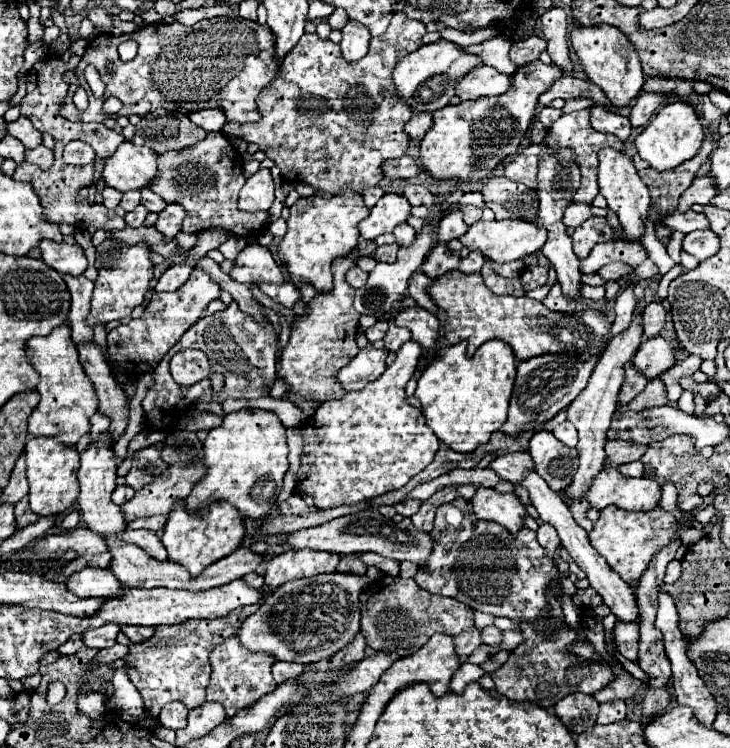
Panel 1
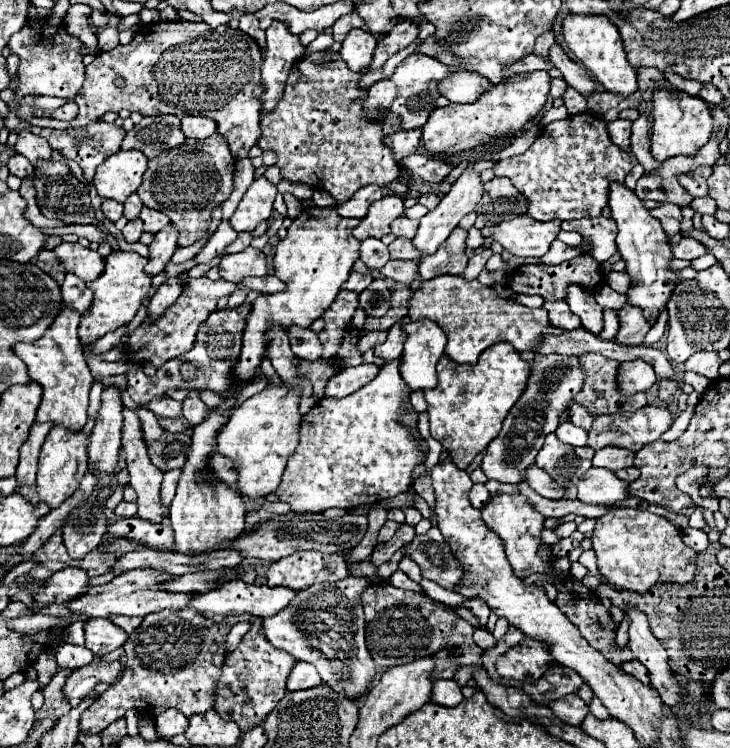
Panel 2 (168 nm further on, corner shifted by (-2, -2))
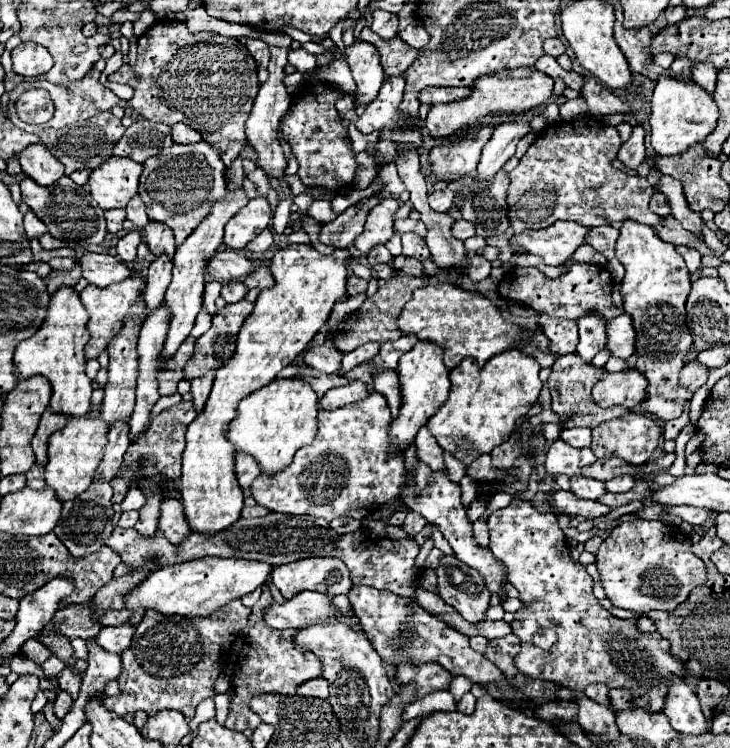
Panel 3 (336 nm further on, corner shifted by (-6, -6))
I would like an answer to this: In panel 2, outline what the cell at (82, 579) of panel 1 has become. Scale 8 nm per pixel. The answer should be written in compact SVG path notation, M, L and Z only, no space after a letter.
M66 567L60 573L54 573L52 579L44 581L44 593L36 593L36 603L50 605L50 603L66 603L72 597L88 591L88 573L80 567Z

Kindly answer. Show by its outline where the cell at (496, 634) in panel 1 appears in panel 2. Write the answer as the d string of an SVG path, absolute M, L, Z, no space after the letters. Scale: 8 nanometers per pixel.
M476 629L476 631L474 631L474 641L476 641L476 645L482 647L484 651L486 651L486 649L492 649L492 647L496 645L494 635L488 633L486 629Z

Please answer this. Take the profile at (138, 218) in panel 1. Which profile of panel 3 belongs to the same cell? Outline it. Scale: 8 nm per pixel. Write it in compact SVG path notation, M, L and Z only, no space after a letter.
M136 231L126 233L126 235L118 241L118 245L116 245L118 257L120 257L124 263L132 263L132 261L136 259L136 247L138 247L140 241L142 241L142 239L140 239L140 233L136 233Z

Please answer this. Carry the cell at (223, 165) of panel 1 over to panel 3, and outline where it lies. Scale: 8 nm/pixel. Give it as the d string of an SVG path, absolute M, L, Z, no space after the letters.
M206 141L162 149L162 153L144 161L138 193L146 203L148 219L170 227L176 237L176 245L182 245L182 241L186 241L196 225L210 213L216 199L228 193L220 153L216 153L216 149Z

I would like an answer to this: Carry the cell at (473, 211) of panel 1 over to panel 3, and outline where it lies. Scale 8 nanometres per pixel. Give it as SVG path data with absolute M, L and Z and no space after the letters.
M458 219L454 225L452 225L452 235L460 241L468 239L474 235L474 225L470 221L464 221L464 219Z

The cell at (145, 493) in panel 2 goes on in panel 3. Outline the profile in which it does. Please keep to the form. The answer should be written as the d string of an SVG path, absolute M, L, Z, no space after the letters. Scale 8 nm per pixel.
M164 499L160 509L162 509L158 521L160 533L164 533L164 537L172 541L172 545L180 545L190 533L194 533L184 517L184 505L178 499Z

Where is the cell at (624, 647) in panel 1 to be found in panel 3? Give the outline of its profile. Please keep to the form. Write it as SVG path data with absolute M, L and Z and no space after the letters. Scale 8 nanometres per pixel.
M610 689L610 707L612 711L624 711L624 709L630 709L632 705L632 697L628 693L624 693L624 689Z

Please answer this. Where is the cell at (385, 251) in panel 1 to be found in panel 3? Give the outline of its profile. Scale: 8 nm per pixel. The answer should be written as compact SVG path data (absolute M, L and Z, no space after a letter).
M404 233L402 235L402 255L414 257L418 261L426 261L426 259L430 259L430 249L428 249L424 237L420 237L416 233Z

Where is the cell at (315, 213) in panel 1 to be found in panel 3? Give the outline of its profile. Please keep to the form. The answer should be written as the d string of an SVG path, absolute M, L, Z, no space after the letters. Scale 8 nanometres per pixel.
M288 245L276 251L270 265L274 287L260 291L254 311L238 331L232 359L216 371L212 393L202 413L186 431L180 493L186 521L196 533L212 535L240 519L244 495L234 473L236 447L226 437L236 417L238 401L274 381L286 365L304 353L318 329L326 325L334 303L346 295L348 259L350 249L336 249L332 255L322 255L312 245Z

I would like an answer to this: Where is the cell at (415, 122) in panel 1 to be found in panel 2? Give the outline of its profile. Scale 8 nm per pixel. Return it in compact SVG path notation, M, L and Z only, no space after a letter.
M412 129L412 131L396 131L392 137L388 137L388 145L394 151L396 161L400 163L406 155L416 153L418 145L420 145L420 137L422 131L420 129Z

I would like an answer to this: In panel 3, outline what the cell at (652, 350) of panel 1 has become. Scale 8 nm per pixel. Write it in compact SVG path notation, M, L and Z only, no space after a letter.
M632 369L620 373L604 373L592 389L592 399L604 409L610 405L636 409L644 399L646 387L648 383L642 373L636 373Z

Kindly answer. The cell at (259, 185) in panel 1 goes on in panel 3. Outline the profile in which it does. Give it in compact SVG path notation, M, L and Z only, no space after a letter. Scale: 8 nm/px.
M266 197L252 199L226 223L224 245L234 251L244 249L256 235L260 235L268 227L270 217L272 217L272 209Z

